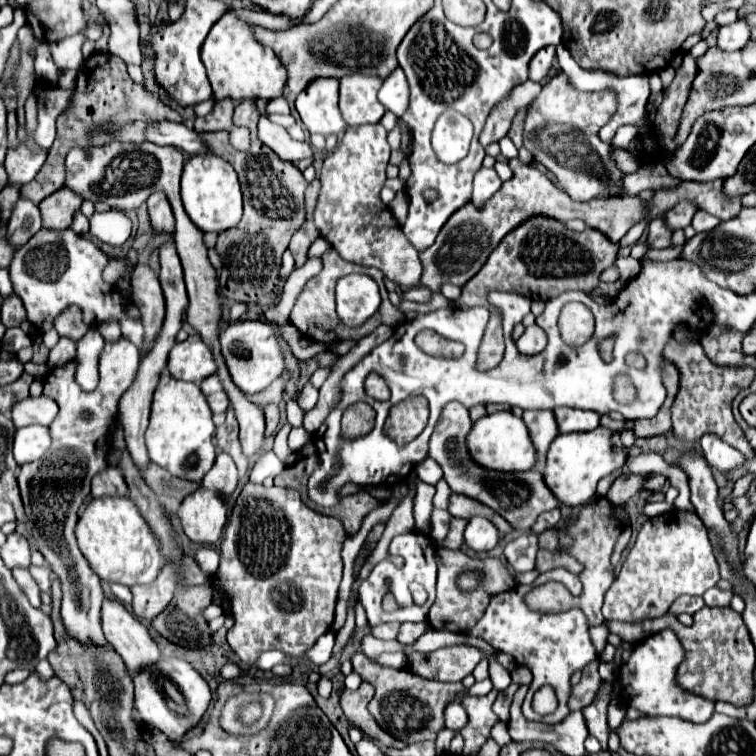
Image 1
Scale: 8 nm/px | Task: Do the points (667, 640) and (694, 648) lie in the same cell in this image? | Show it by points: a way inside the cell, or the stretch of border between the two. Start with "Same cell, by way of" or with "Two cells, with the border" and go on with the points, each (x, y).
Two cells, with the border (640, 643), (647, 637), (650, 637), (650, 634), (654, 634), (655, 631), (672, 629), (684, 649), (683, 660), (680, 662), (676, 672)

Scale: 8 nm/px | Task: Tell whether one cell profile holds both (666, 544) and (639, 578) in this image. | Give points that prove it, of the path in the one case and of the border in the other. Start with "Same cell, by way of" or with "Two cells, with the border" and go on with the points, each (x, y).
Same cell, by way of (653, 562)

